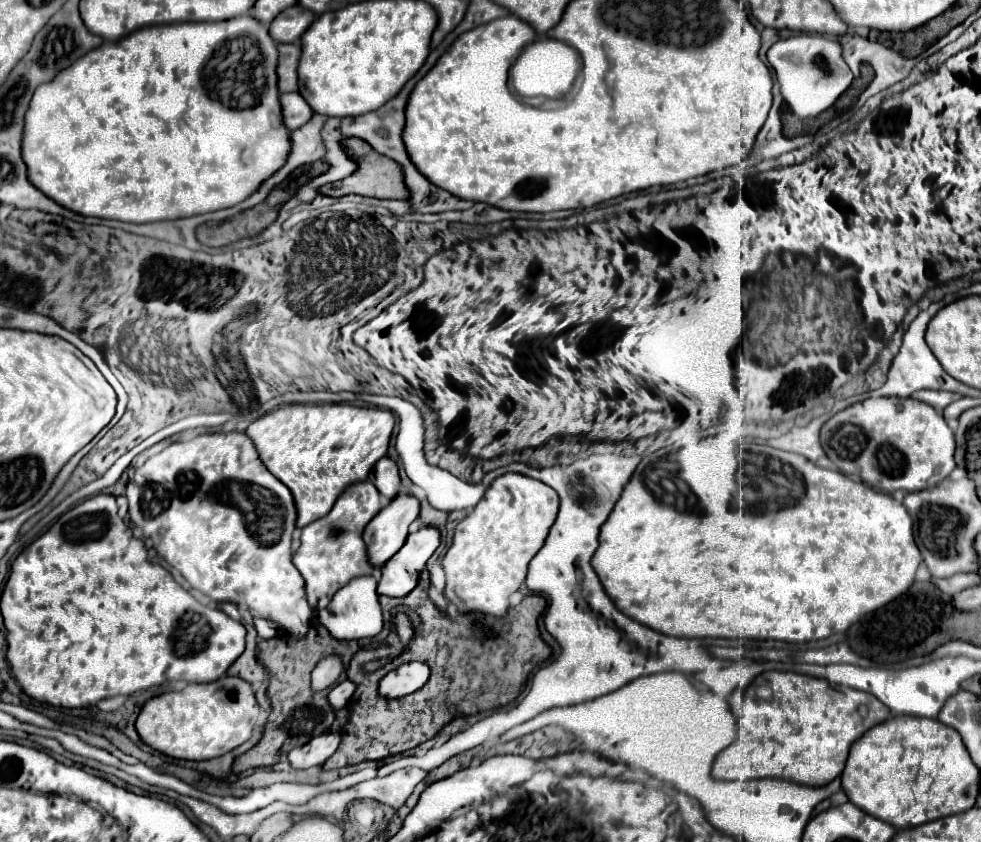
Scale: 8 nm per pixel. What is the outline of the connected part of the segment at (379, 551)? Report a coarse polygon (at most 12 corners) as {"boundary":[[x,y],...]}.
{"boundary":[[400,493],[364,529],[372,565],[382,567],[406,541],[420,513]]}

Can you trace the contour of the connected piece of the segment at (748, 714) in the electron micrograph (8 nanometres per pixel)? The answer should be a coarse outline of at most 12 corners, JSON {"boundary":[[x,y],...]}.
{"boundary":[[782,671],[732,693],[724,781],[816,787],[890,717],[874,695]]}

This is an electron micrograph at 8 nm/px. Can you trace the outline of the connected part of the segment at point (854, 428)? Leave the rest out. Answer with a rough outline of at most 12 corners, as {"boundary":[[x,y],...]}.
{"boundary":[[870,397],[820,431],[886,493],[946,479],[954,433],[928,403]]}

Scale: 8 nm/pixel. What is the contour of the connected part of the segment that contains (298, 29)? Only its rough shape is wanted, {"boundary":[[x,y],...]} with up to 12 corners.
{"boundary":[[300,5],[284,9],[268,25],[276,43],[298,43],[314,21]]}

